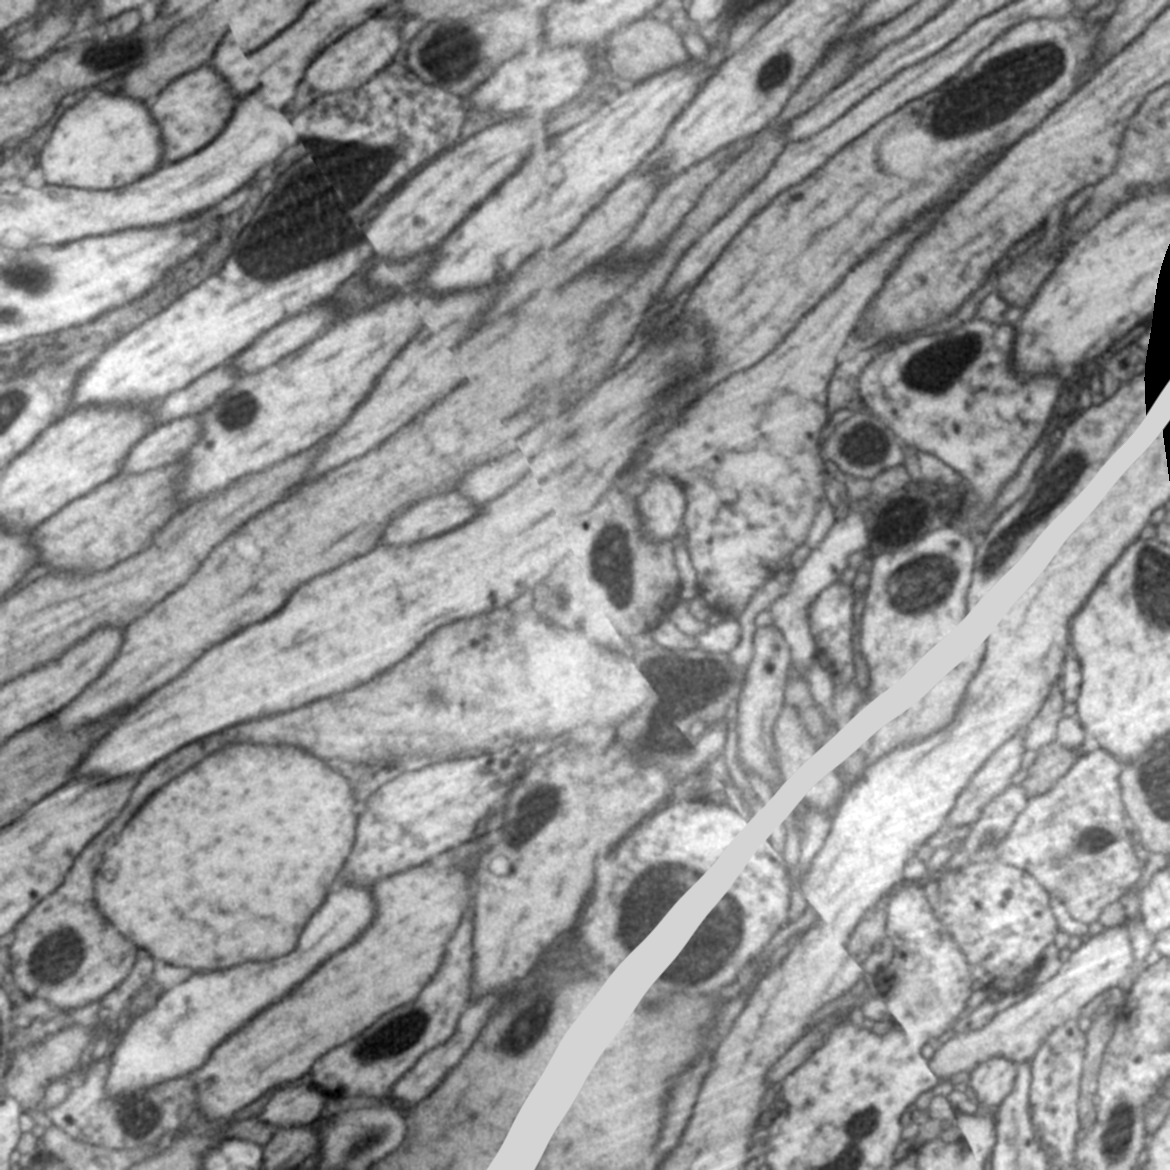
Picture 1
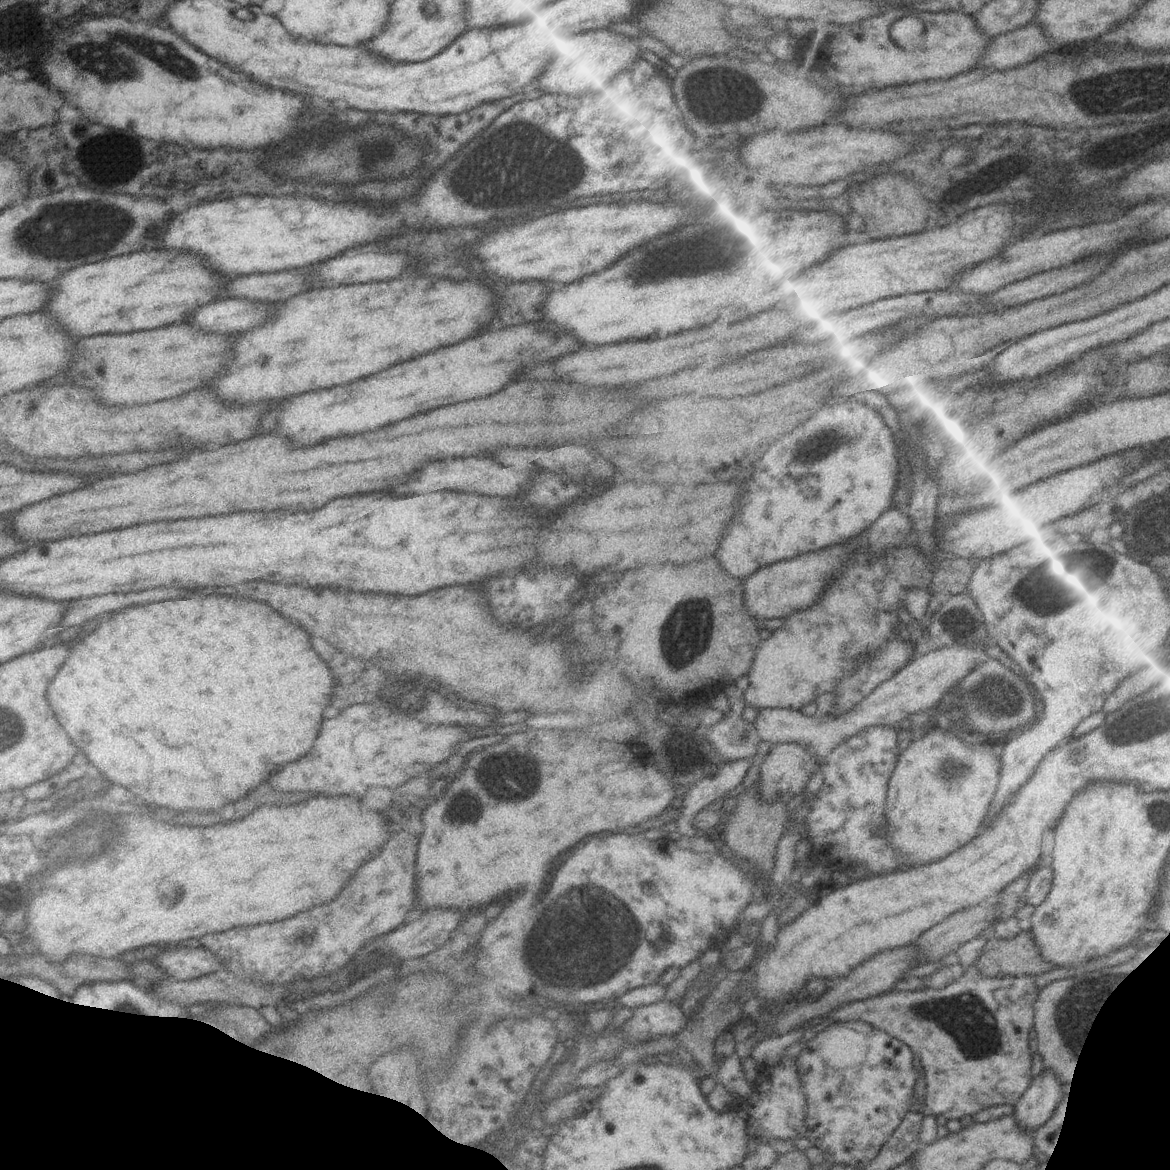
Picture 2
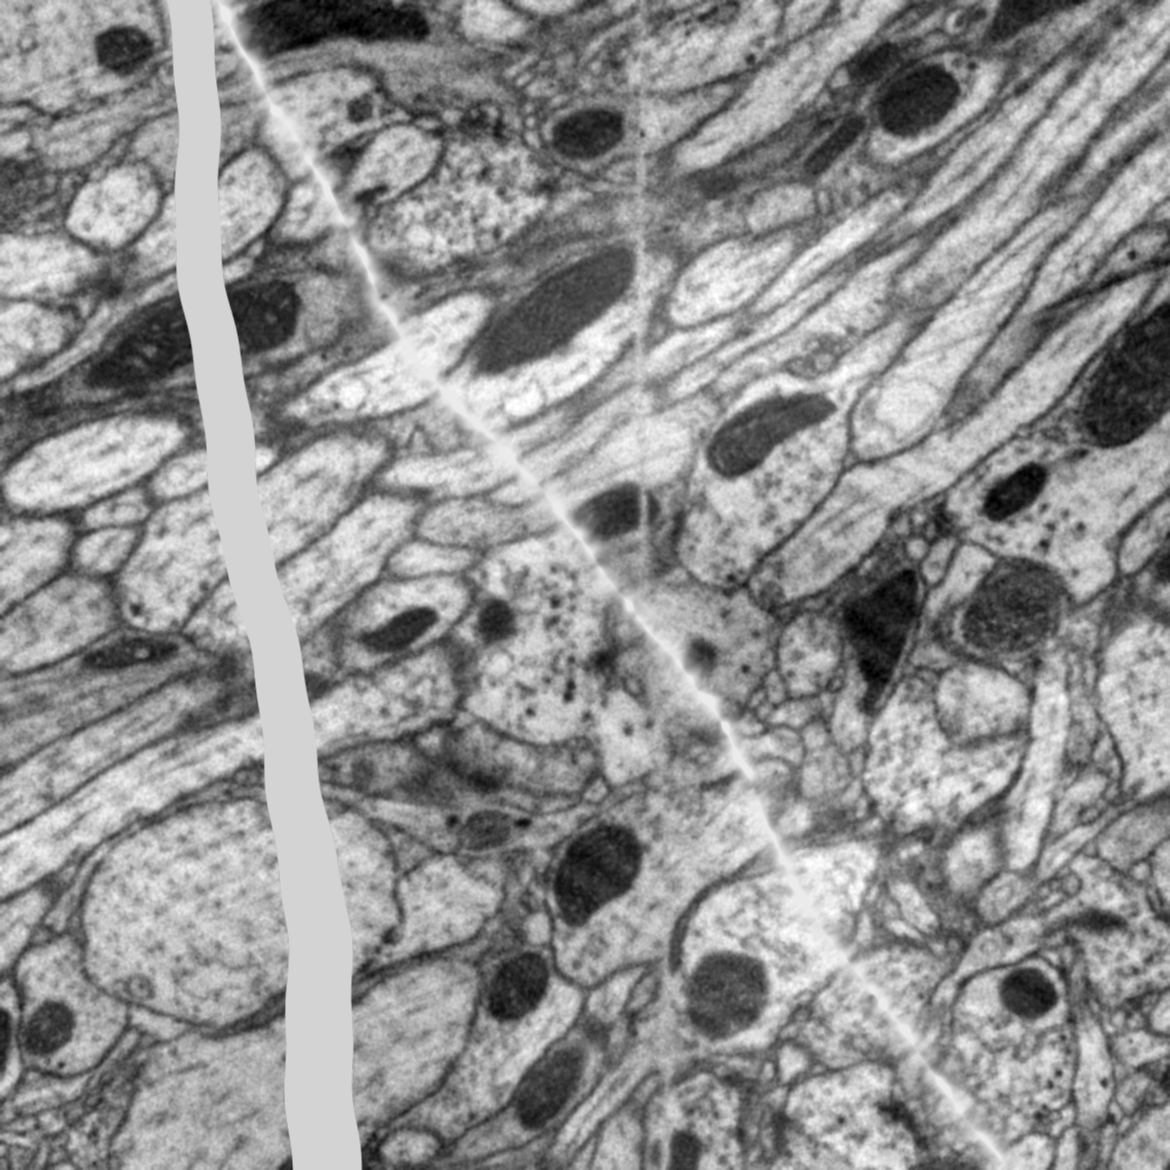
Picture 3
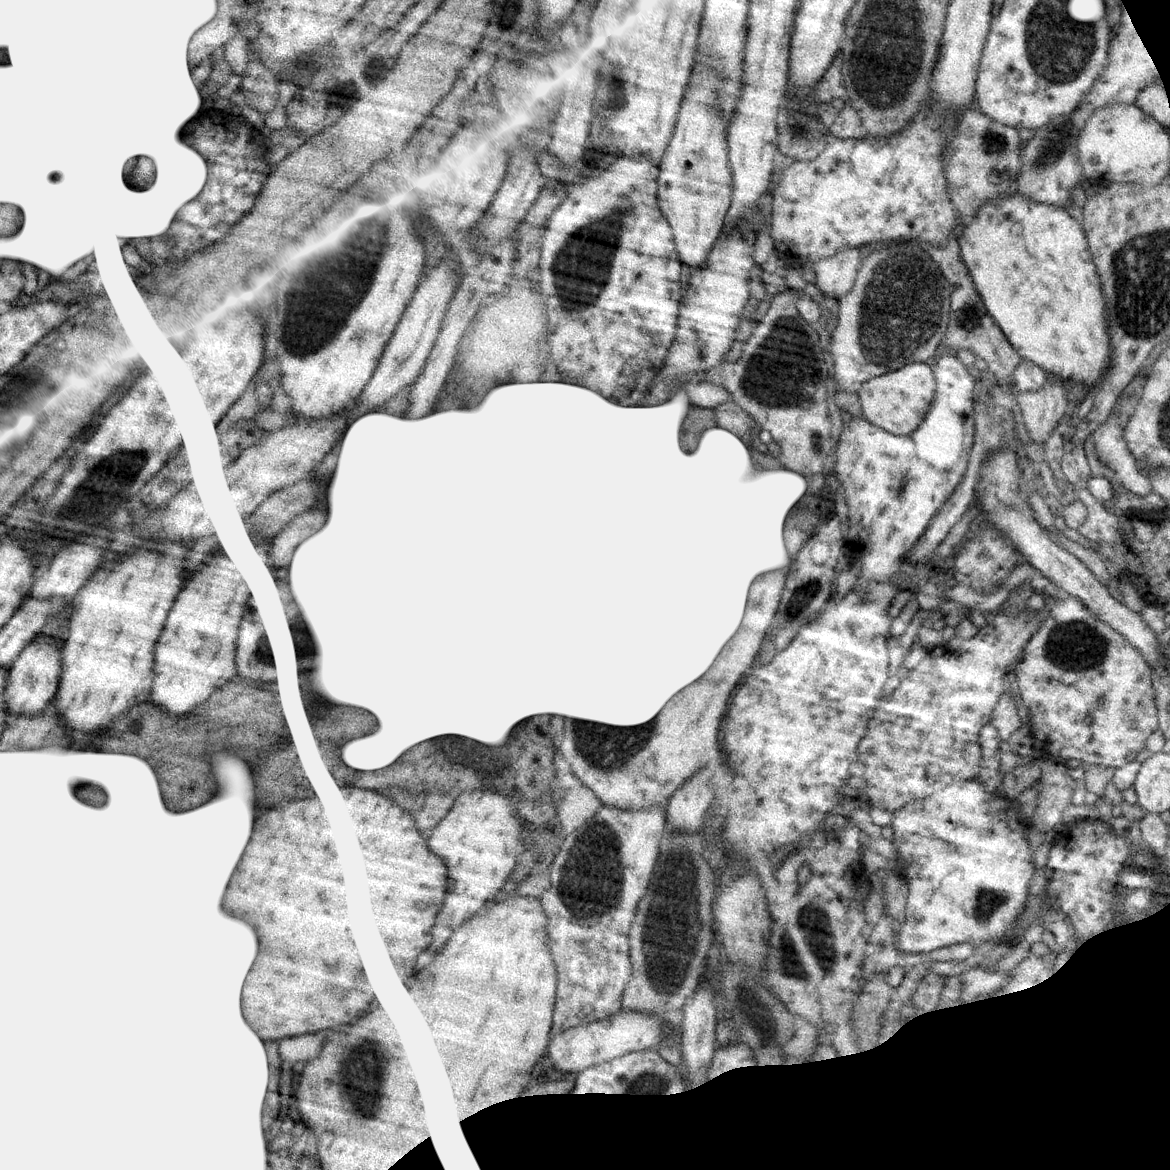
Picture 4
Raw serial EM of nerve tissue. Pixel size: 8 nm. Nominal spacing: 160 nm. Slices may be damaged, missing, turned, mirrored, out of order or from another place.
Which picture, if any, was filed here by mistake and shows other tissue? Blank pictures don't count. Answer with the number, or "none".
none

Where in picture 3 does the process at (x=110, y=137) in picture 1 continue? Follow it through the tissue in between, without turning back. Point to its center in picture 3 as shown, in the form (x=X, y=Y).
(x=107, y=214)

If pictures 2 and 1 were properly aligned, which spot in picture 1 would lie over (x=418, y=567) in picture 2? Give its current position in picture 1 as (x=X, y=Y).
(x=368, y=645)

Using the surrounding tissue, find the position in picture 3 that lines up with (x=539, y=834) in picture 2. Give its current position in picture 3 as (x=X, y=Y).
(x=652, y=911)

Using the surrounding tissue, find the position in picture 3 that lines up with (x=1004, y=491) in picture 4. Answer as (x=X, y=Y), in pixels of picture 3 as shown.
(x=1023, y=826)

